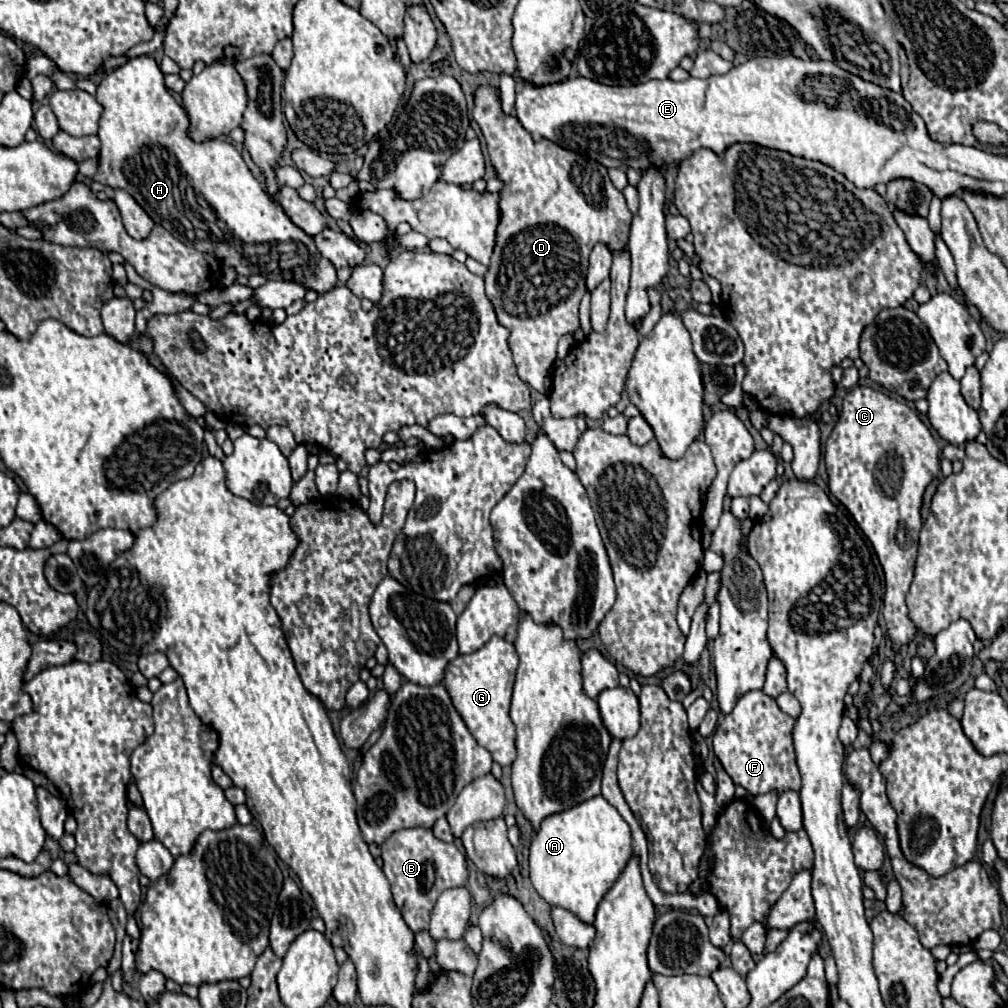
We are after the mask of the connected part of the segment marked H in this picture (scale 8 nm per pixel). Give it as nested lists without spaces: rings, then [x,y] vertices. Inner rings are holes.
[[[151,56],[131,58],[117,70],[105,74],[95,97],[103,106],[97,132],[101,140],[99,166],[95,174],[97,182],[107,188],[129,192],[155,224],[163,226],[183,244],[215,256],[223,266],[231,266],[239,276],[261,274],[267,280],[289,280],[317,294],[327,294],[339,286],[337,268],[321,256],[313,236],[295,226],[285,210],[269,198],[233,144],[225,140],[197,144],[187,136],[189,118],[167,92],[163,72]]]

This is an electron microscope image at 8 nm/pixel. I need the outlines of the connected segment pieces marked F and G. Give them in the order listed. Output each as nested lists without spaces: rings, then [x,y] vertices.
[[[761,690],[747,692],[737,700],[735,708],[729,714],[725,714],[723,720],[719,722],[719,726],[715,728],[713,752],[719,758],[719,762],[723,764],[725,772],[731,776],[731,780],[737,786],[743,786],[753,796],[759,796],[759,794],[765,794],[771,790],[777,790],[779,794],[785,790],[799,790],[801,788],[801,776],[799,776],[799,770],[795,764],[791,730],[793,730],[793,718],[789,714],[781,712],[781,708],[777,708],[775,698],[765,696]]]
[[[493,636],[483,648],[473,654],[457,656],[451,660],[443,672],[443,684],[453,700],[453,706],[461,714],[463,722],[467,724],[471,736],[483,746],[493,762],[501,766],[511,766],[517,750],[515,750],[515,728],[509,718],[509,704],[511,704],[511,690],[515,682],[519,658],[515,646],[499,636]]]

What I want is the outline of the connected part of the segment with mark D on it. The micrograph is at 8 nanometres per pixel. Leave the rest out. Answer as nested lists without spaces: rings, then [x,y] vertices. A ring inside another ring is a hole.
[[[477,86],[473,120],[479,124],[487,140],[489,162],[495,168],[497,178],[503,182],[503,188],[499,190],[501,216],[491,266],[485,274],[485,292],[495,308],[499,324],[509,330],[509,350],[513,352],[519,378],[531,388],[543,392],[545,370],[555,360],[559,338],[565,334],[575,334],[579,330],[577,310],[579,300],[585,294],[589,252],[597,242],[609,244],[611,250],[627,244],[631,212],[625,206],[623,194],[611,184],[607,168],[603,164],[597,164],[595,160],[589,160],[577,152],[565,150],[545,138],[535,142],[519,124],[515,114],[503,112],[497,88]]]

